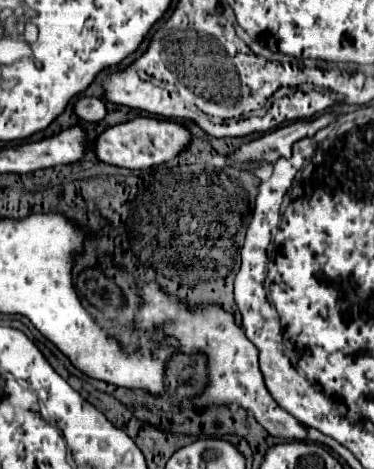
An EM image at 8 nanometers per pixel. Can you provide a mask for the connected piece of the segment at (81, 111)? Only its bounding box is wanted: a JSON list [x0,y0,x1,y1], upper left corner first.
[74,96,106,122]

